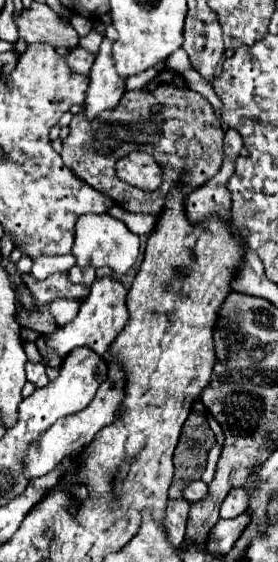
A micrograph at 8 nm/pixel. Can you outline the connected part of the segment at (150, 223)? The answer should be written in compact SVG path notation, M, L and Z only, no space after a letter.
M113 206L113 210L109 210L109 214L113 214L117 220L123 220L129 226L129 230L133 230L139 236L151 234L155 224L157 224L155 216L151 216L151 214L131 214L121 206Z

